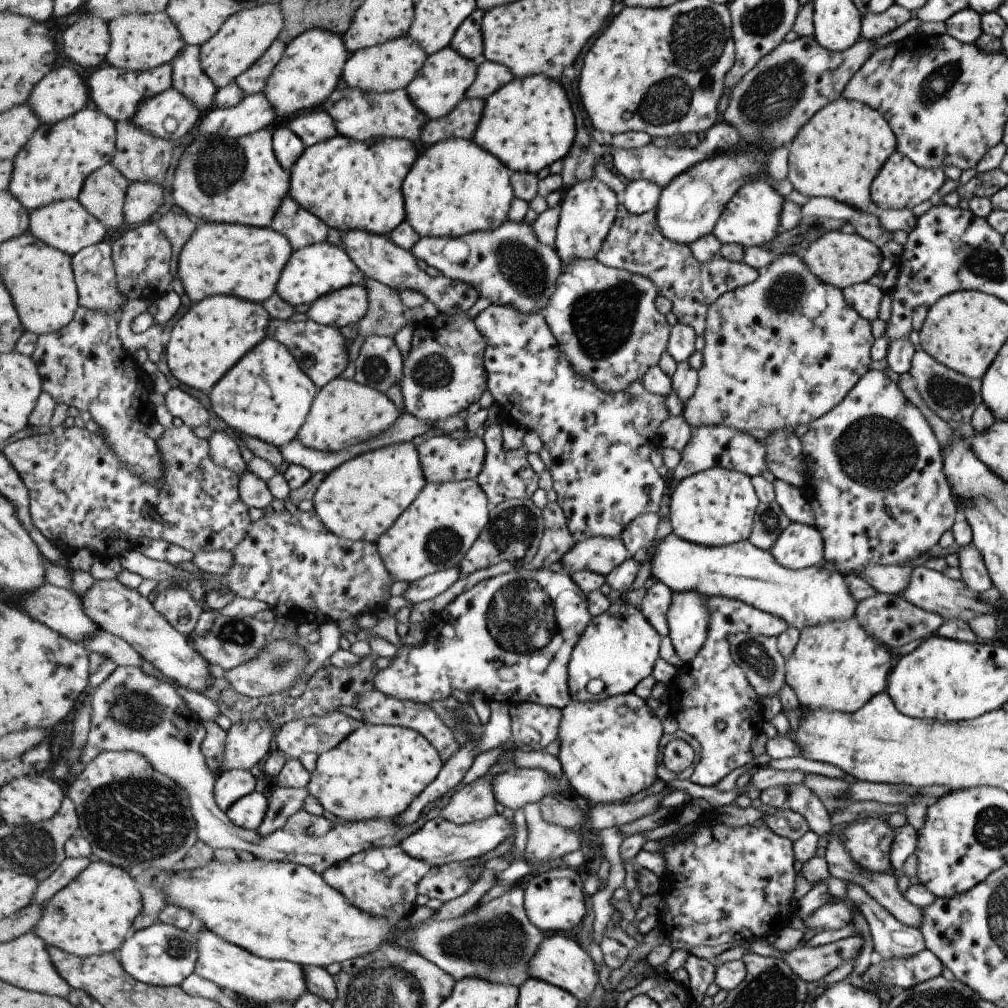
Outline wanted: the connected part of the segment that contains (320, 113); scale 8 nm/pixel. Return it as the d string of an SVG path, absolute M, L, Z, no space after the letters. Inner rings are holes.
M325 109L308 111L307 114L293 119L288 126L303 139L307 147L339 136L333 115Z

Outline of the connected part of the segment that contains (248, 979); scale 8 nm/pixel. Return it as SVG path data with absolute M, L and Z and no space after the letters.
M207 928L200 931L196 929L196 937L199 957L196 960L195 973L216 982L230 994L236 996L241 994L268 1006L275 1001L293 1001L295 1004L309 992L307 972L299 963L257 956L252 951L227 942L227 939L221 938Z

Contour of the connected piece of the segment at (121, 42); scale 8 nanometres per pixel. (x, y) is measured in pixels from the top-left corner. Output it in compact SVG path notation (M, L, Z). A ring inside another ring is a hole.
M166 10L158 13L120 16L108 25L112 33L108 64L123 70L143 72L172 63L187 45L176 22Z

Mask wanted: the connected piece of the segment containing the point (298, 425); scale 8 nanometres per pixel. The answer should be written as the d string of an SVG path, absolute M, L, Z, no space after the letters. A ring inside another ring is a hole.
M267 336L208 392L208 398L212 410L229 427L281 448L298 438L319 392L288 346Z

